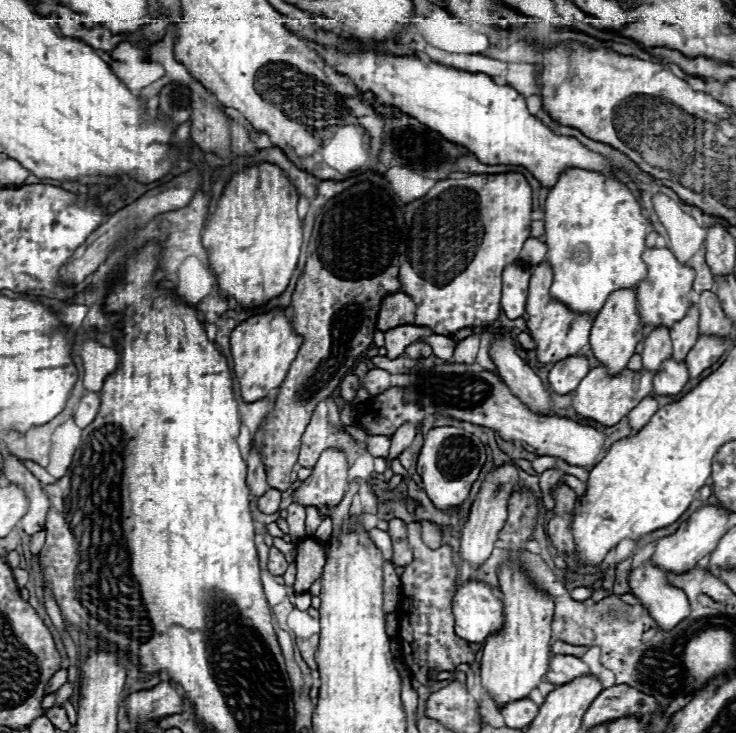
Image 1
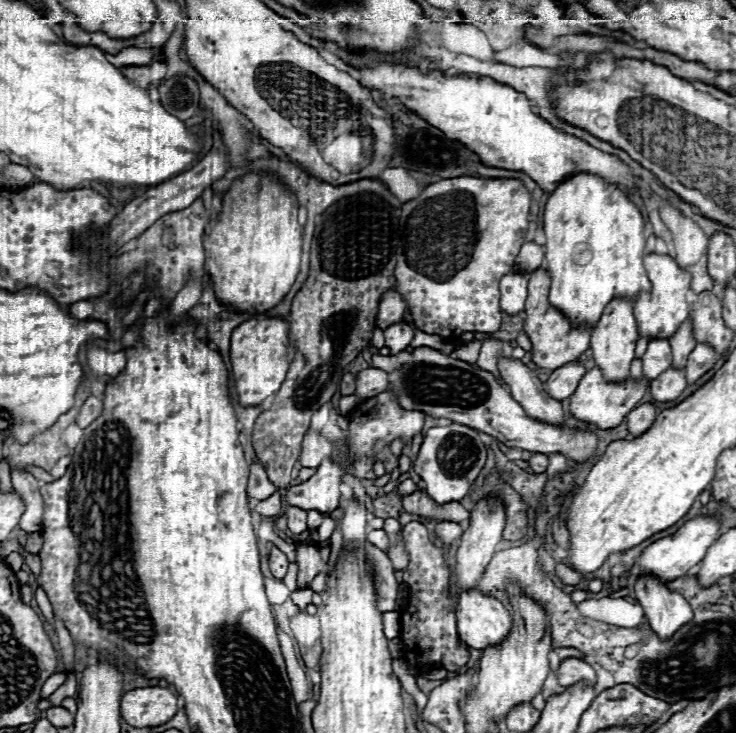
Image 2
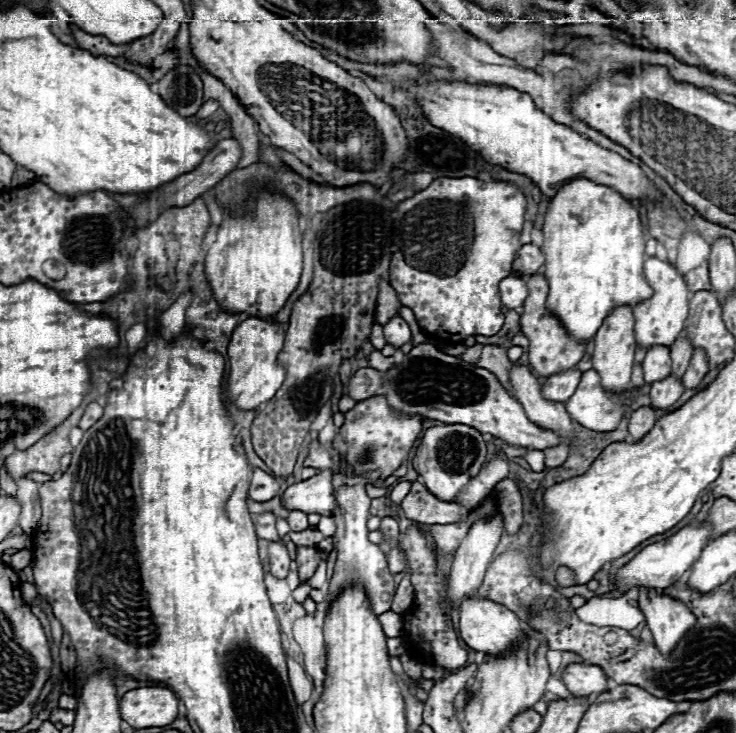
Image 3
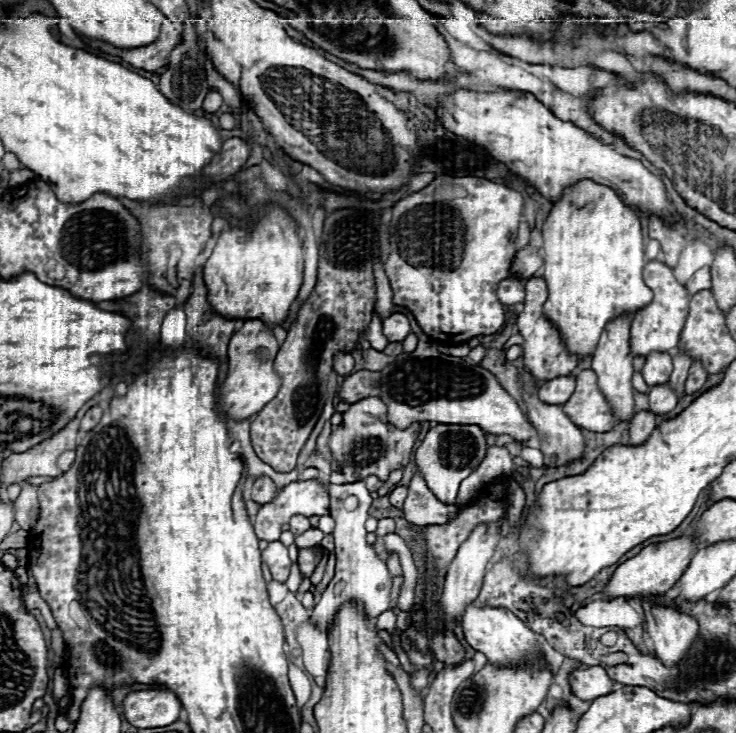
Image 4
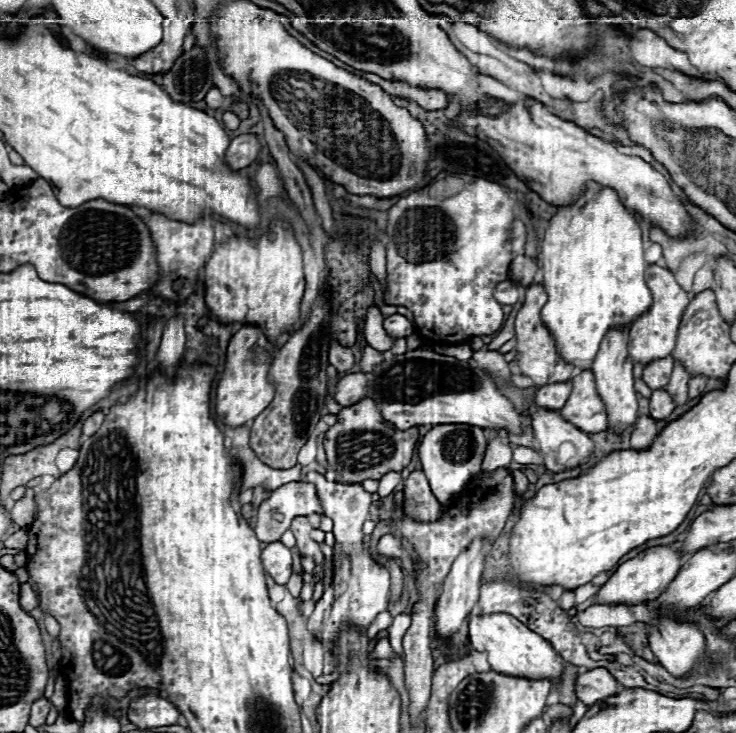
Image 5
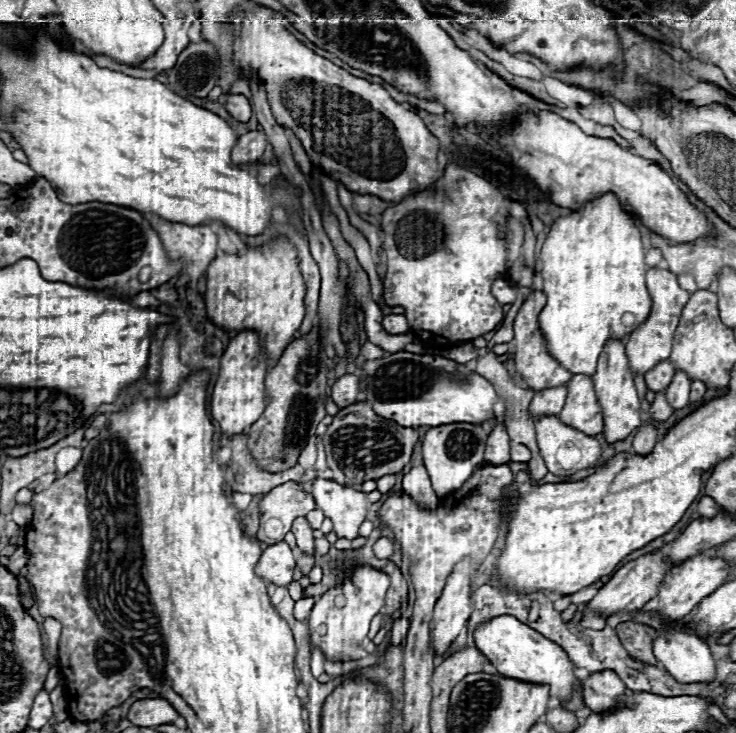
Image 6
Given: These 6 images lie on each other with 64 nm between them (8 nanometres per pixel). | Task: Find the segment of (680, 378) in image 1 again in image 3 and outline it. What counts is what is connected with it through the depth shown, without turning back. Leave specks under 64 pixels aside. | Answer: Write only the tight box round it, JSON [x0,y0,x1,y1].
[650,376,684,410]

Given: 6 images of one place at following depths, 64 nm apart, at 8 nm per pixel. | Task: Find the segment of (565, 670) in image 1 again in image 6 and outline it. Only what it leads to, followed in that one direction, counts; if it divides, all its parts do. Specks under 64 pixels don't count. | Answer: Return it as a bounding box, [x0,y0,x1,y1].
[582,672,628,712]

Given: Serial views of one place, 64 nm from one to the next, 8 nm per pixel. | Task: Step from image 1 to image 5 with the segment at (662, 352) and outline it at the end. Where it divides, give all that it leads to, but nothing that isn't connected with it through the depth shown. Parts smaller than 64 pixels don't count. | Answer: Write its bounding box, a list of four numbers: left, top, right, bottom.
[644,356,674,390]

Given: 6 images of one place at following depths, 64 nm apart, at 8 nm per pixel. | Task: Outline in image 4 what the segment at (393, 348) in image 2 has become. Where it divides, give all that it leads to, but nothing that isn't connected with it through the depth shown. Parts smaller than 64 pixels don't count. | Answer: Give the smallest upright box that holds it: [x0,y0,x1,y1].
[384,314,410,342]

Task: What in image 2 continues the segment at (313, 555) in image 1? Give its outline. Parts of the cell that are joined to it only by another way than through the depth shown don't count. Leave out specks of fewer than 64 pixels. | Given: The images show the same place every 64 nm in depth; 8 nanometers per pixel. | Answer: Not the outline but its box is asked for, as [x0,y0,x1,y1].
[296,544,326,588]

